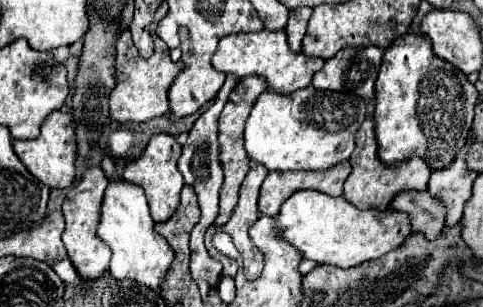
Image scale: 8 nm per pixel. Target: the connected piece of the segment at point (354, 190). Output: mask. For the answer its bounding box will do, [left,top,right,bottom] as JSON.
[344,113,432,207]

